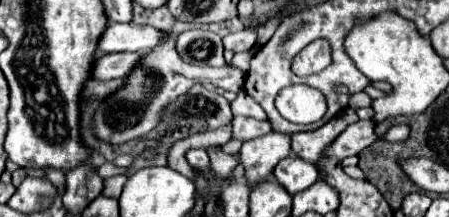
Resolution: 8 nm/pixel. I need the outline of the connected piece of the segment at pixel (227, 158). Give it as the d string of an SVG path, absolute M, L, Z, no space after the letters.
M207 147L207 153L211 157L211 169L213 169L213 173L219 175L219 177L231 179L231 171L239 163L239 157L237 155L225 155L217 147Z

